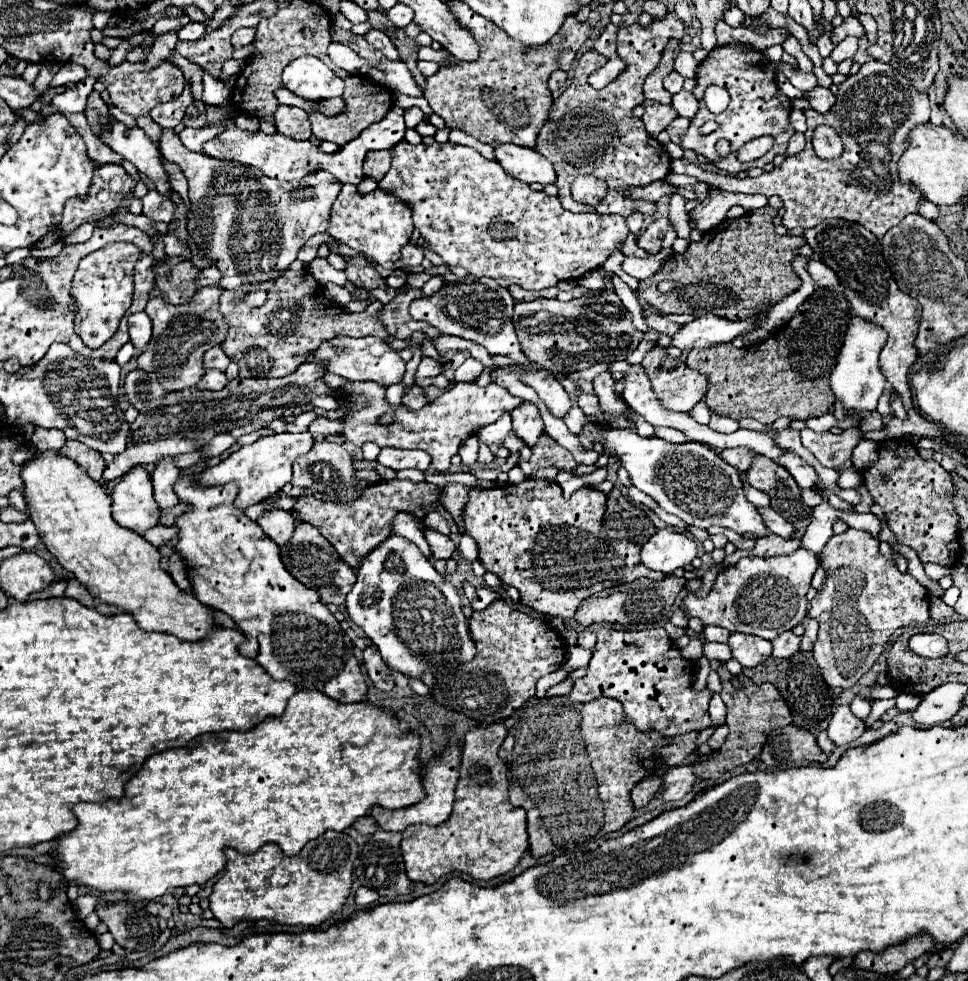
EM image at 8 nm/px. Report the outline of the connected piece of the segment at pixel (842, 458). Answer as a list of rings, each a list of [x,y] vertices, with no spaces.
[[[804,428],[800,432],[804,448],[808,448],[822,466],[834,468],[838,472],[852,468],[852,450],[862,440],[862,432],[858,428],[848,428],[842,434],[832,432],[812,432]]]

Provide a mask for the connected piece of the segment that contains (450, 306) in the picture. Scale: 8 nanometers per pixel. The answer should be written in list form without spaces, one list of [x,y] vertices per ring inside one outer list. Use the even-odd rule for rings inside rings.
[[[466,276],[458,284],[446,284],[444,290],[434,296],[424,296],[414,300],[410,304],[410,316],[414,320],[424,320],[432,324],[434,328],[440,330],[440,334],[452,334],[452,336],[472,340],[484,346],[490,354],[502,354],[512,360],[522,360],[522,364],[528,364],[530,360],[524,356],[520,342],[516,340],[514,334],[512,308],[514,308],[514,300],[510,292],[498,286],[496,280]]]

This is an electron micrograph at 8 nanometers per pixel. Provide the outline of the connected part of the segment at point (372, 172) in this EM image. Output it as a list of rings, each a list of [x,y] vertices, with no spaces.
[[[389,149],[369,151],[366,154],[366,158],[364,158],[364,164],[362,164],[364,176],[368,176],[368,178],[372,178],[372,180],[378,182],[388,172],[391,161],[392,156]]]

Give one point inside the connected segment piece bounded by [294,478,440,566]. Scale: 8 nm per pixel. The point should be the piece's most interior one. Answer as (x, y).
(352, 529)

